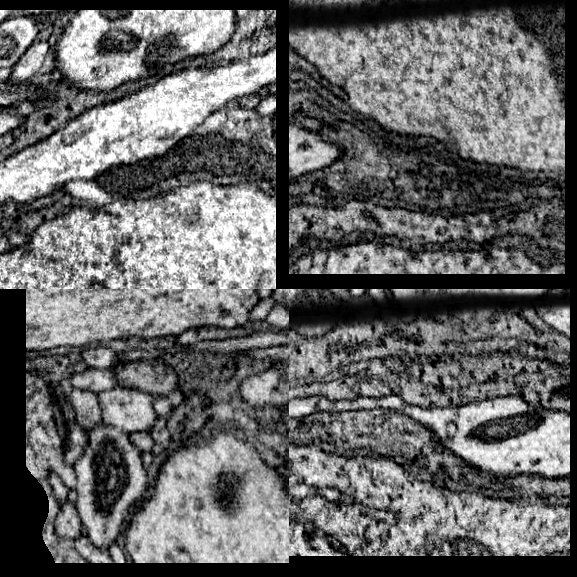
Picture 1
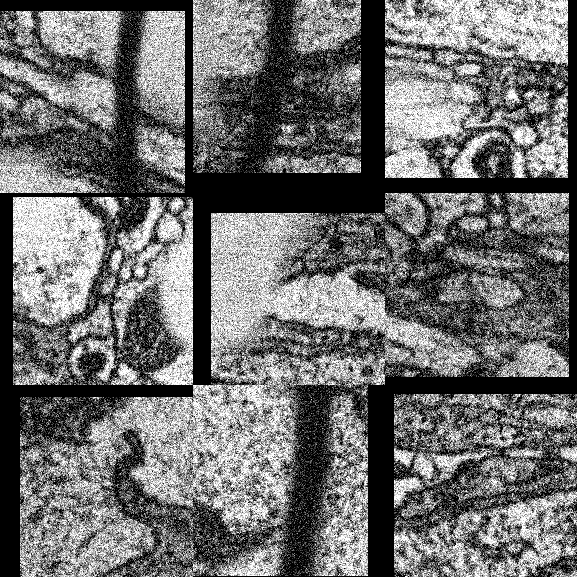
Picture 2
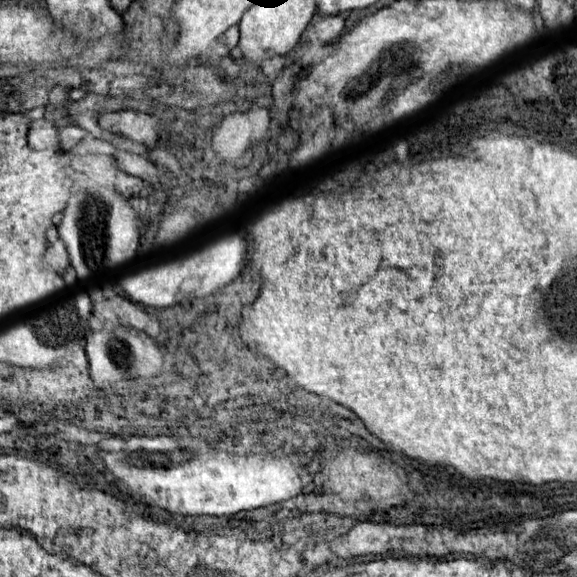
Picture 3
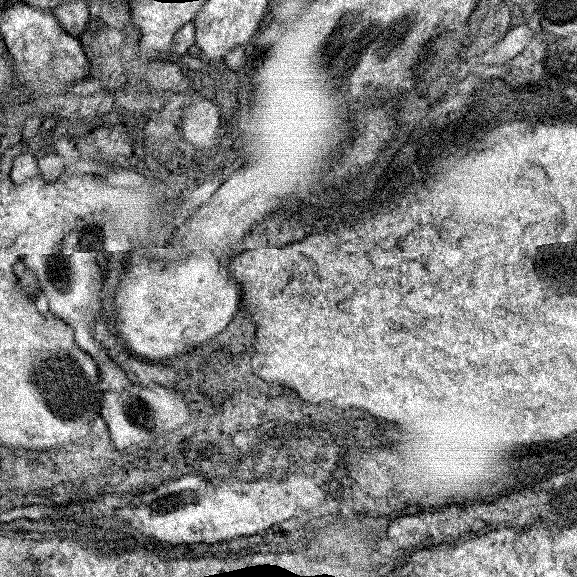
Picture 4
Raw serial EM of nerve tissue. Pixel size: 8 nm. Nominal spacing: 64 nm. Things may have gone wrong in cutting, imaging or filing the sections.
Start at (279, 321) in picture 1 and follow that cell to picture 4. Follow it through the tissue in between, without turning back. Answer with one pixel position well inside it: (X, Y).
(237, 59)

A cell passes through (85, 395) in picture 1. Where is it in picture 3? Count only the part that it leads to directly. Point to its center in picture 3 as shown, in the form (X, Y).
(90, 146)

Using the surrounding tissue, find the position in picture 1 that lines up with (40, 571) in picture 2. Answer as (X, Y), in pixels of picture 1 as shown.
(328, 41)

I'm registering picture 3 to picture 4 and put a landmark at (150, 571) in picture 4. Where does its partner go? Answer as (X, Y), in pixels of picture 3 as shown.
(105, 517)

